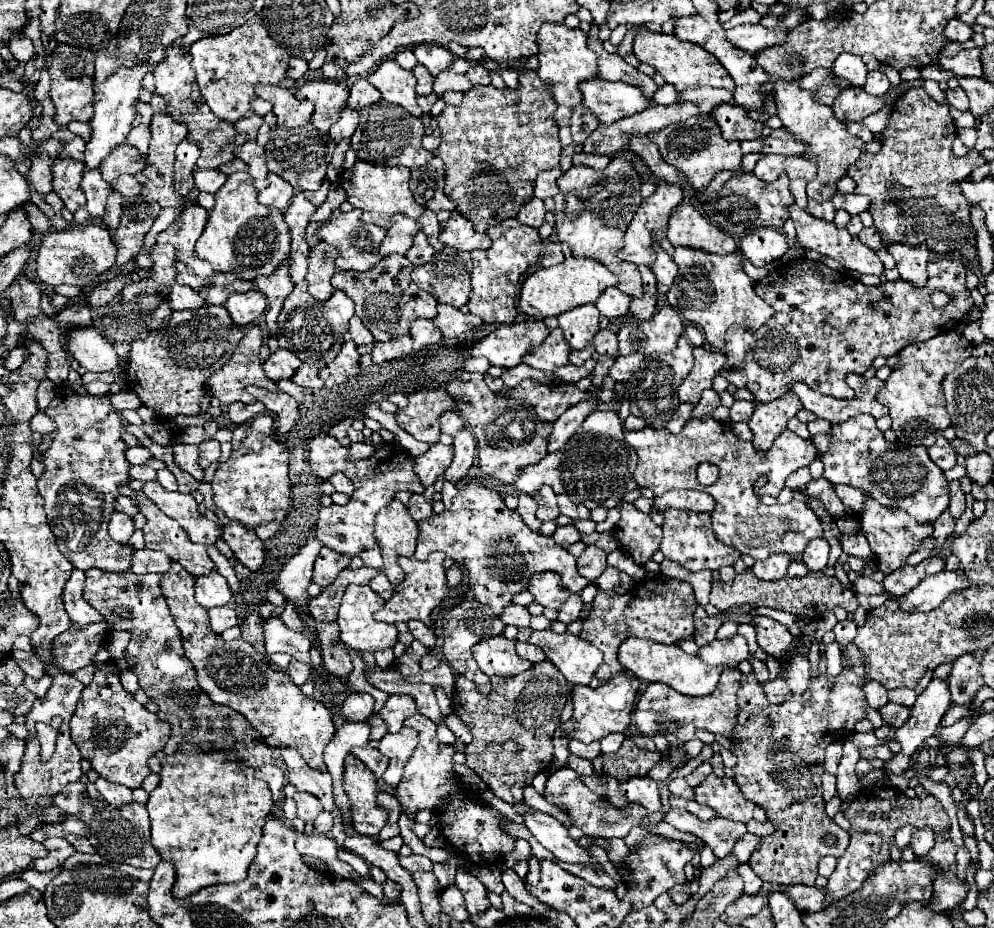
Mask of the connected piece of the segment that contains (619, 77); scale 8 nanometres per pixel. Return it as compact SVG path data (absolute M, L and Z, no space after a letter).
M592 25L590 33L588 33L588 47L592 51L598 53L598 79L604 79L604 81L622 81L622 83L630 83L630 85L636 85L642 89L644 97L652 101L654 93L658 91L658 85L654 83L652 77L648 77L646 73L638 71L636 67L628 65L620 55L612 55L608 51L602 49L602 41L598 39L598 27Z

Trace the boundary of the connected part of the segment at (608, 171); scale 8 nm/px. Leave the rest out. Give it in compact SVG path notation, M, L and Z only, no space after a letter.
M616 157L604 171L590 167L570 167L560 177L556 201L556 237L560 243L572 247L574 257L590 257L606 265L618 277L618 289L630 297L642 295L642 279L638 267L618 259L618 251L624 249L624 231L630 225L642 197L640 177L628 157Z

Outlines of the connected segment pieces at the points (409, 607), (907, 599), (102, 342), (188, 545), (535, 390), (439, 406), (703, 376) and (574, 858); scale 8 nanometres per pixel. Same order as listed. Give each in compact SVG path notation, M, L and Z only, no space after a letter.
M432 553L426 561L418 561L414 557L400 557L398 563L404 569L406 577L400 585L394 587L392 597L384 603L384 607L380 611L374 613L376 621L384 621L384 623L398 623L398 621L410 621L410 619L418 619L422 623L430 625L430 613L434 607L438 607L446 595L448 595L448 587L446 587L446 573L444 573L444 553Z
M942 571L926 577L918 587L914 587L908 595L892 597L900 603L902 611L932 611L936 609L952 591L970 587L968 579L964 579L962 571Z
M72 327L66 333L68 353L86 371L110 371L118 367L112 343L96 327Z
M134 491L132 501L134 501L134 503L146 503L146 505L142 507L142 513L144 513L144 517L146 517L146 525L144 525L142 533L144 533L144 543L146 543L148 549L164 551L170 559L174 559L174 561L178 561L182 567L186 567L188 573L194 575L194 577L208 575L208 573L212 573L212 571L216 569L214 561L212 561L210 555L208 555L206 545L196 545L196 543L192 543L192 541L188 539L188 535L184 535L184 529L178 527L178 523L176 523L174 519L168 519L144 493Z
M524 379L516 387L504 385L502 391L498 391L496 395L528 401L536 409L540 421L544 421L544 423L554 423L566 409L570 409L572 405L576 405L580 401L590 399L590 393L580 391L576 385L570 385L570 383L548 385L548 383L540 383L536 379Z
M420 389L408 395L408 405L396 411L398 425L418 441L436 443L440 437L438 417L446 411L458 411L458 399L446 391Z
M694 347L694 367L678 387L680 401L696 405L702 391L712 387L714 375L720 373L726 355L706 347Z
M528 807L524 813L520 813L528 831L542 843L548 851L554 853L556 859L566 861L566 863L582 863L588 865L590 855L586 849L578 847L574 839L570 839L568 829L554 819L552 815L546 815L534 807Z

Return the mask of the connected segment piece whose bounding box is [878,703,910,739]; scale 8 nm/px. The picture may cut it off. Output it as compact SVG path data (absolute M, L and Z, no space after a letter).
M886 703L886 705L882 705L878 711L880 711L884 723L890 725L890 729L892 729L892 731L890 731L890 737L892 737L892 739L894 739L894 731L910 717L910 707L898 705L898 703Z

